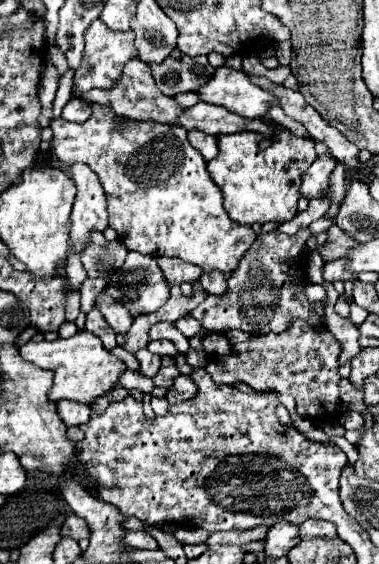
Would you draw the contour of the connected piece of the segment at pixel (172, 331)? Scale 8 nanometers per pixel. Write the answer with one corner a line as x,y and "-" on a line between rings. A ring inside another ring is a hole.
158,322
158,324
154,324
150,328
150,340
164,340
164,338
172,340
182,354
186,354
186,350
190,348
188,338
174,324
170,324
170,322

